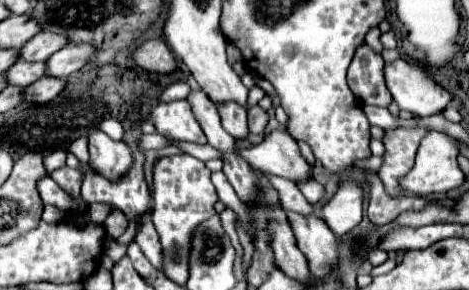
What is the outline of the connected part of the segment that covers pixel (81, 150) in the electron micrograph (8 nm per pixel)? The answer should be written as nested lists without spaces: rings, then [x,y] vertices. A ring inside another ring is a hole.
[[[79,138],[69,146],[69,150],[79,158],[79,162],[85,166],[89,162],[89,152],[87,152],[87,138]]]

